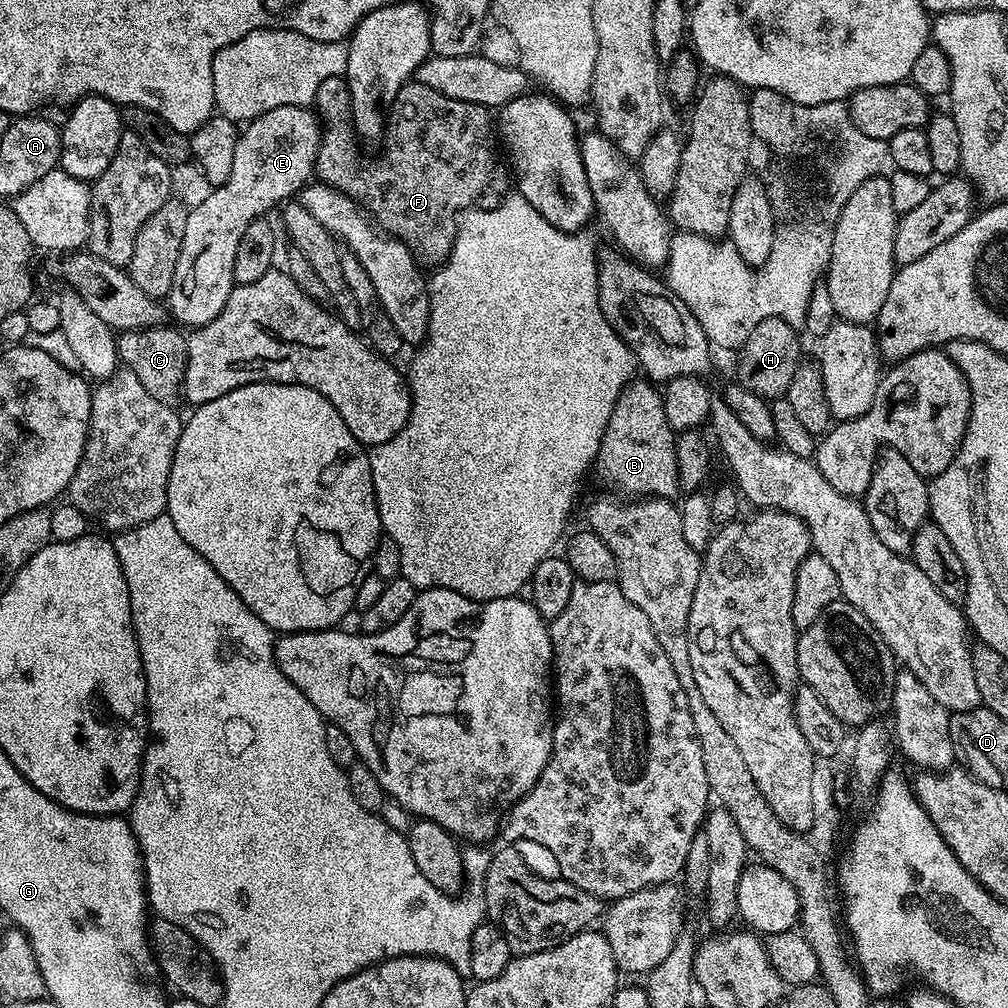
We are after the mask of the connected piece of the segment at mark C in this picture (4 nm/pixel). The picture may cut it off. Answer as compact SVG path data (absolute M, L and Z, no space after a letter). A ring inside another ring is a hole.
M179 327L139 328L133 332L121 332L116 337L116 355L119 363L132 372L146 386L146 390L158 402L179 405L184 390L184 371L188 361L188 342Z

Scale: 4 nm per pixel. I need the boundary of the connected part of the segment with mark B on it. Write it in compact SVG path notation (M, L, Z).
M633 379L631 384L624 387L624 393L618 398L614 406L614 414L610 416L604 436L600 439L600 449L594 461L594 472L597 472L610 487L617 488L612 490L625 497L672 500L675 492L681 491L676 461L676 437L677 433L672 431L670 422L666 420L661 389L647 379Z

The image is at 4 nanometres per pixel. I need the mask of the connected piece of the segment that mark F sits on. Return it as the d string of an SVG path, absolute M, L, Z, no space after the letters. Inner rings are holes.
M344 76L327 78L322 82L314 108L322 125L315 179L346 194L359 204L372 217L376 227L404 243L421 266L439 266L448 259L454 246L458 221L465 212L477 208L493 208L509 195L510 168L498 143L493 113L474 102L458 102L458 98L446 98L446 94L438 94L438 90L430 90L430 86L415 82L404 84L402 90L398 90L398 98L388 114L388 127L384 130L382 141L384 153L380 160L364 160L360 153L362 144L352 124L350 94Z

